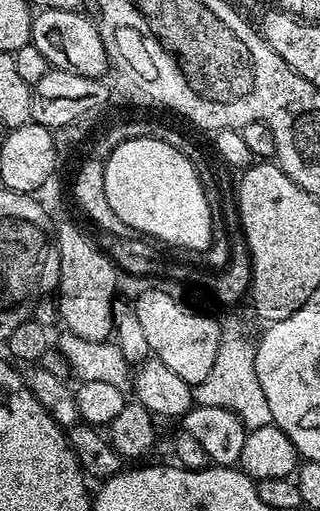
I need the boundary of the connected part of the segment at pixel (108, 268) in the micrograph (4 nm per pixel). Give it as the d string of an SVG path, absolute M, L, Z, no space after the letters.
M58 224L55 236L59 247L59 283L55 300L60 324L82 339L108 342L114 336L113 296L117 293L119 270L98 242L80 233L75 226Z

